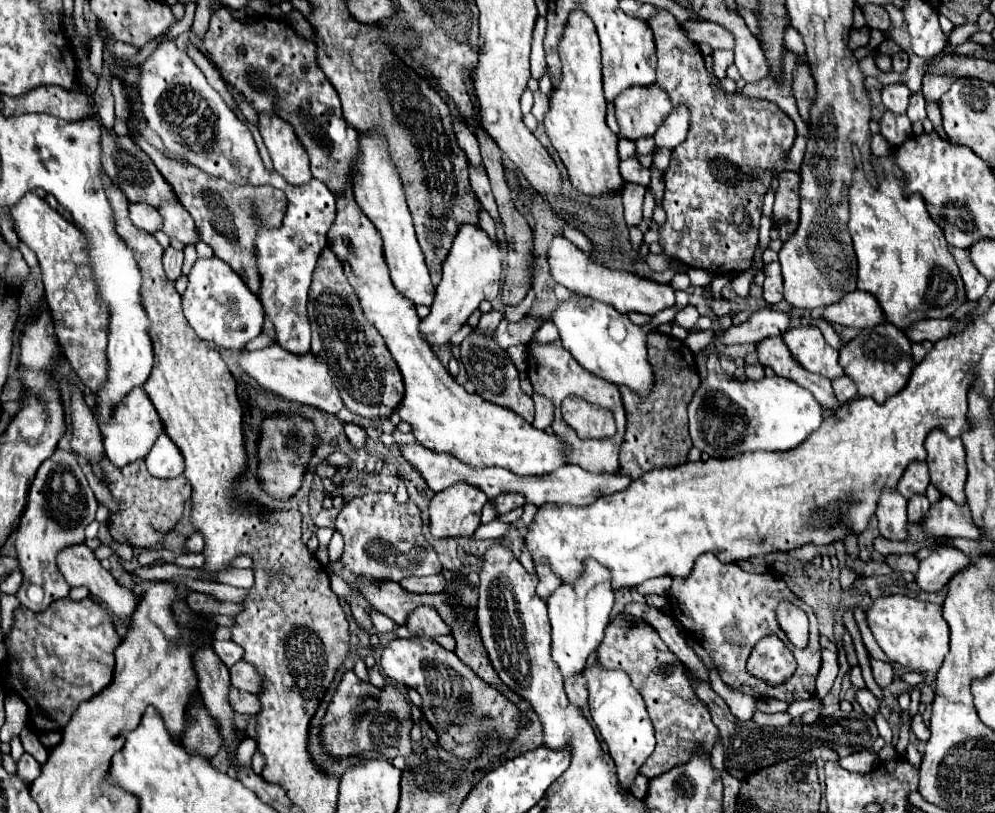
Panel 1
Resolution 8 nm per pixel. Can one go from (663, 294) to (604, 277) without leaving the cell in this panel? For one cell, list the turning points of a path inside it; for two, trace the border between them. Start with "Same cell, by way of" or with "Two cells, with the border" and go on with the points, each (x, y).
Same cell, by way of (633, 288)

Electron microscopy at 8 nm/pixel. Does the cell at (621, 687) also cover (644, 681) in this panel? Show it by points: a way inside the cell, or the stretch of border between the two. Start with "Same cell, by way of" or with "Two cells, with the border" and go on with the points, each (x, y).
Two cells, with the border (598, 662), (604, 668), (626, 671), (635, 689), (639, 691), (644, 699), (647, 713), (649, 713), (654, 727), (656, 747), (643, 764)

